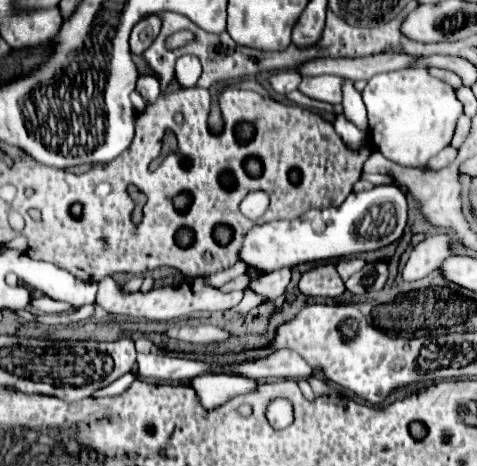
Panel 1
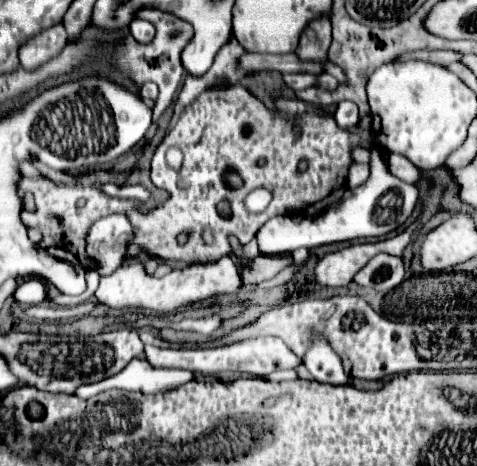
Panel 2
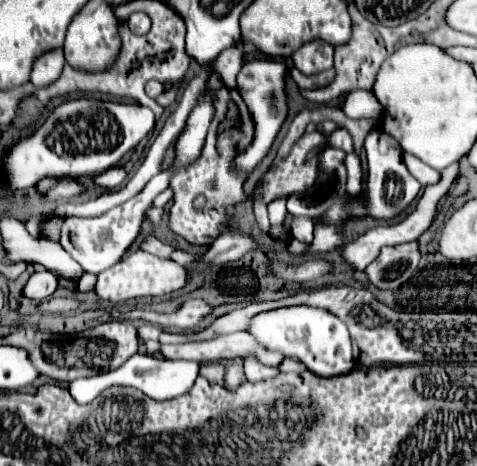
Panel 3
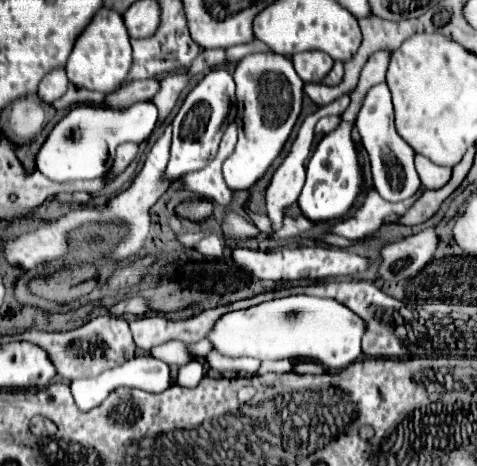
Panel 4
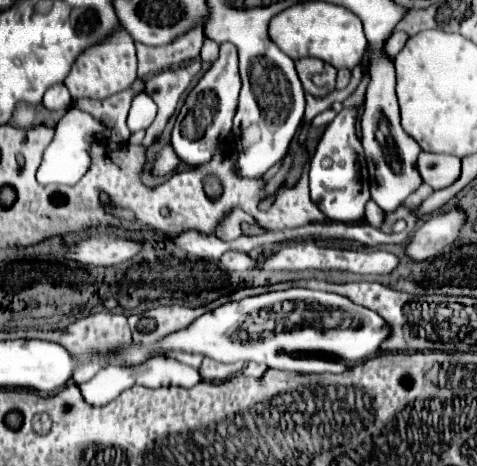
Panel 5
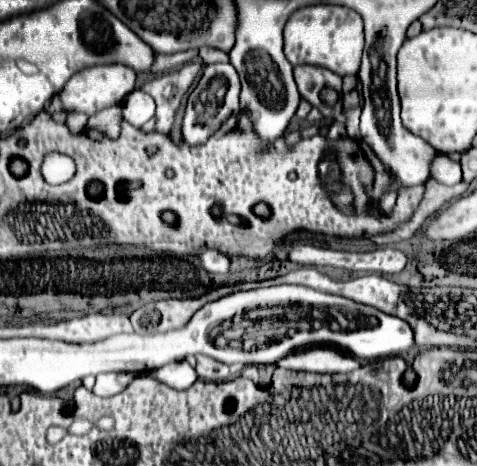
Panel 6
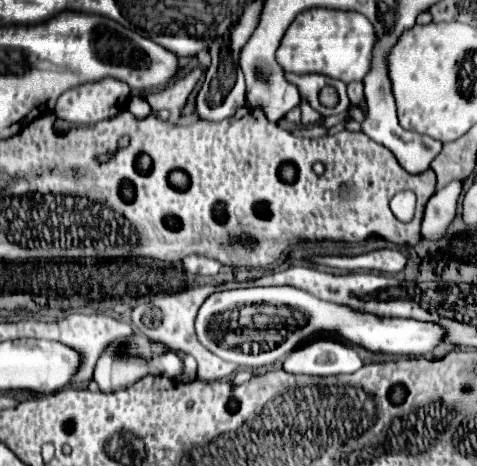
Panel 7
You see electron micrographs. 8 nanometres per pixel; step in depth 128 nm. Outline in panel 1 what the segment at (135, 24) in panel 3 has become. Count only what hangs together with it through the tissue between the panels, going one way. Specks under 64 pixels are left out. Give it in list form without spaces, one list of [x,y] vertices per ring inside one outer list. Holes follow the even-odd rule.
[[[152,14],[152,16],[140,20],[132,28],[132,34],[130,34],[130,52],[140,56],[152,44],[152,40],[158,36],[160,26],[162,26],[162,20],[158,14]]]

